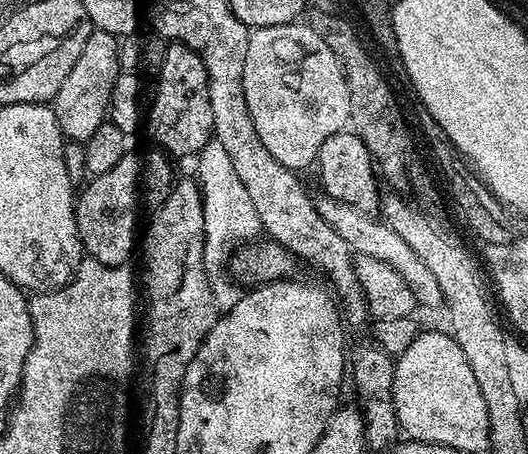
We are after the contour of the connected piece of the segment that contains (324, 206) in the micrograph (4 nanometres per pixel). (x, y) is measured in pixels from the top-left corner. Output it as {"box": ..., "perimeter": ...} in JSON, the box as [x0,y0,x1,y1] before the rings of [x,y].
{"box":[316,195,443,308],"perimeter":[[[319,195],[316,203],[320,218],[324,218],[324,222],[332,226],[332,230],[336,230],[336,234],[340,234],[344,242],[348,242],[351,250],[359,256],[371,256],[380,258],[380,262],[388,262],[388,266],[392,266],[392,270],[396,270],[400,278],[408,282],[415,301],[421,307],[423,304],[426,308],[434,308],[437,304],[439,307],[443,303],[440,282],[436,282],[432,270],[428,270],[428,266],[424,266],[424,262],[420,260],[420,254],[416,254],[416,250],[412,250],[412,246],[408,246],[408,242],[404,242],[404,238],[400,238],[396,230],[392,230],[381,219],[364,212],[357,212],[352,206],[341,204],[339,200],[331,196]]]}

